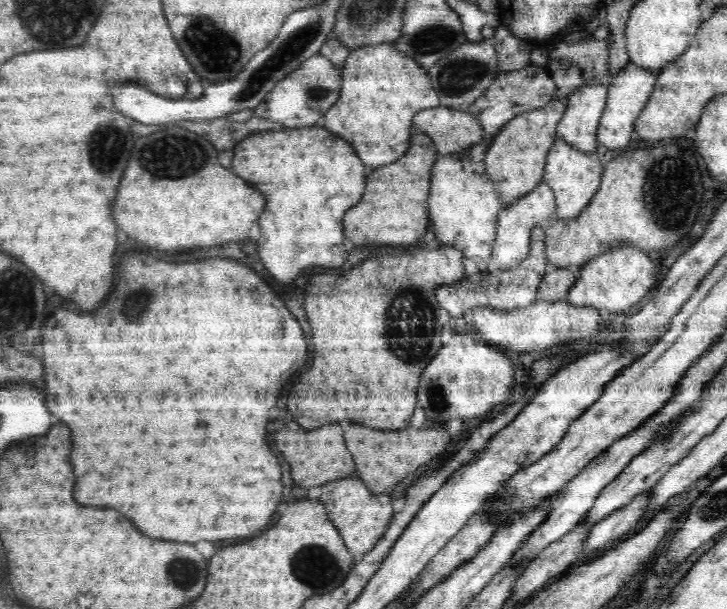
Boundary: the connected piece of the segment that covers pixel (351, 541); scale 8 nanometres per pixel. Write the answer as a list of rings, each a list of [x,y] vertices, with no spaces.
[[[352,474],[343,479],[334,479],[322,484],[319,500],[324,503],[330,521],[341,532],[348,551],[356,556],[363,556],[386,534],[387,526],[393,515],[393,503],[390,493],[373,492],[365,485],[359,474]]]

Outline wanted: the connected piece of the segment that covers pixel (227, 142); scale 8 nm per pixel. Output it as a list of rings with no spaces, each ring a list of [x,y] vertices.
[[[251,117],[246,122],[234,122],[227,118],[206,120],[206,122],[188,122],[188,130],[194,130],[196,134],[202,134],[208,142],[214,144],[216,150],[232,150],[246,134],[254,130],[280,130],[282,124],[272,120]]]

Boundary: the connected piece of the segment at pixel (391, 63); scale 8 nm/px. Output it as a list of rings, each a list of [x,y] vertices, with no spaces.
[[[392,42],[355,47],[347,55],[340,73],[342,91],[334,106],[326,112],[321,125],[334,130],[334,134],[342,134],[346,142],[354,142],[354,150],[358,150],[358,156],[362,158],[362,163],[368,170],[399,159],[410,144],[410,137],[414,130],[414,128],[410,130],[410,124],[414,114],[427,110],[429,107],[441,105],[429,74],[417,63],[416,59],[409,58],[409,55],[398,51]]]

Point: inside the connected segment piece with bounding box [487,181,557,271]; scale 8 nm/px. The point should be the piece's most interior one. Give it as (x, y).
(515, 221)

